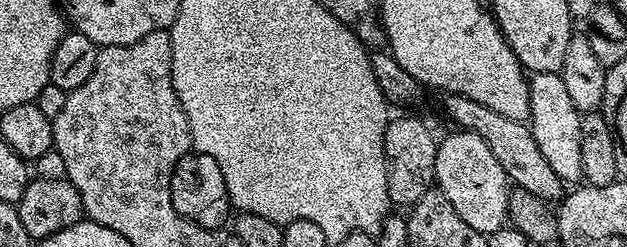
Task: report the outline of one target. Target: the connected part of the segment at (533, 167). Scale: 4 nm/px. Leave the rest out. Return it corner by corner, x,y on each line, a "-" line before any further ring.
450,93
443,98
444,113
453,121
453,126
478,135
494,151
494,159
506,171
509,182
515,188
530,191
530,195
541,197
549,203
556,203
565,196
566,183
554,175
542,151
538,151
538,143
534,143
531,128
525,122
506,119
506,115
498,115
498,111
490,111
490,107
482,107
482,103
474,103
474,99
463,97
461,93

